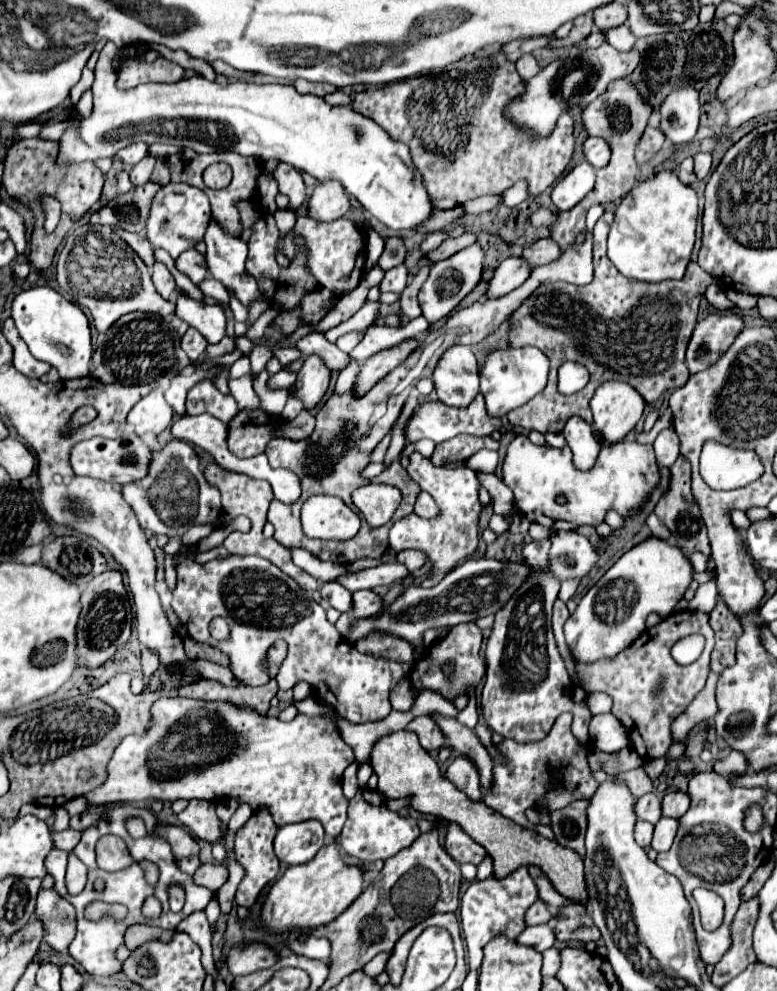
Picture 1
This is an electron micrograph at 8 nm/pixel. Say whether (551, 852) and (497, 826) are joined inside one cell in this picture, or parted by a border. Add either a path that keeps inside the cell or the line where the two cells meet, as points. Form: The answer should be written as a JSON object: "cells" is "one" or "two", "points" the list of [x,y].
{"cells":"one","points":[[523,839]]}

